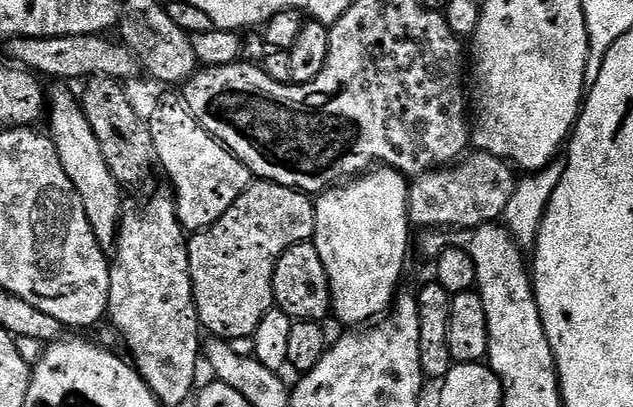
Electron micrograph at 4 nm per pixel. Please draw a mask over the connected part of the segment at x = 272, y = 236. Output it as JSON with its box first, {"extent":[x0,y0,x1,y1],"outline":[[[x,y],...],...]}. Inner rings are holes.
{"extent":[189,179,315,342],"outline":[[[254,179],[245,192],[209,228],[192,233],[189,242],[189,273],[197,316],[201,327],[210,337],[221,342],[248,340],[256,337],[257,328],[268,312],[274,311],[273,271],[279,258],[291,246],[312,241],[315,230],[314,201],[298,188],[288,188],[270,180]]]}

